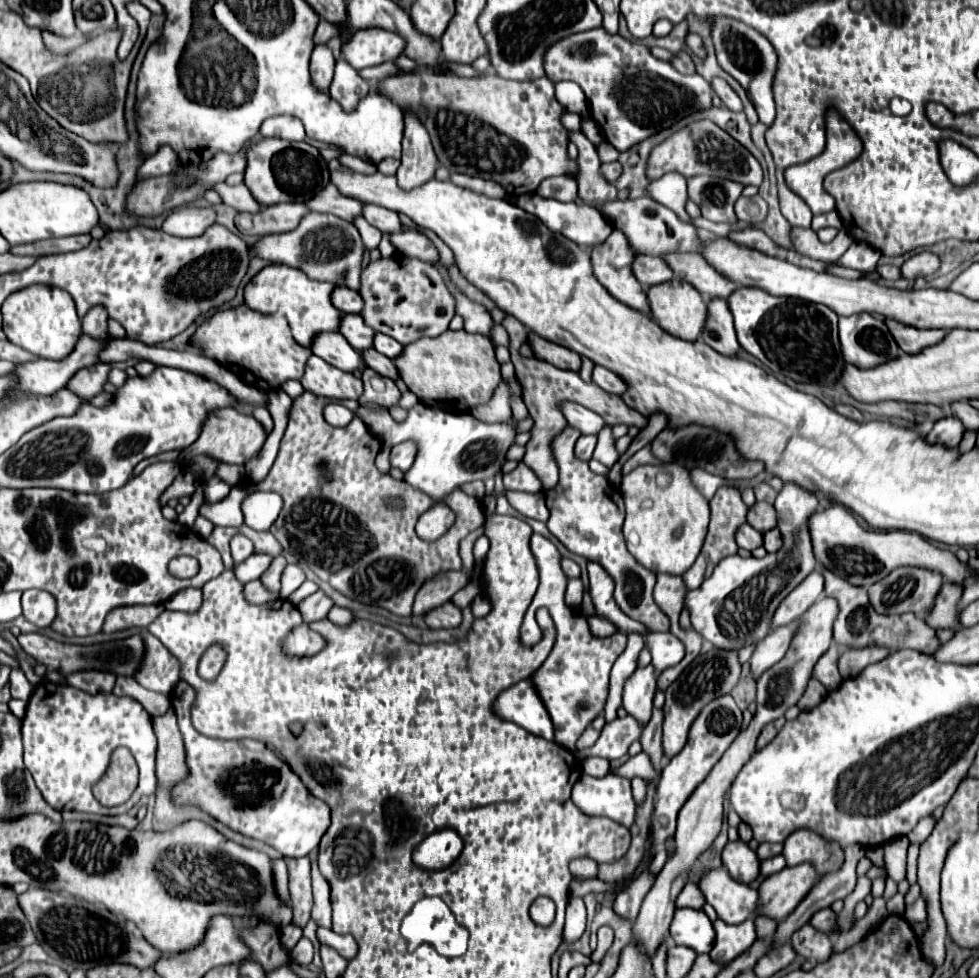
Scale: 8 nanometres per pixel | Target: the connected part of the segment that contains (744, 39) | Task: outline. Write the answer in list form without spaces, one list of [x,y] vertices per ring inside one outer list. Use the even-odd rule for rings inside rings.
[[[714,17],[710,25],[710,35],[716,47],[716,57],[720,67],[730,73],[750,95],[750,101],[754,103],[758,117],[764,125],[772,125],[776,117],[776,107],[774,107],[774,97],[772,97],[772,81],[776,73],[776,51],[770,45],[770,41],[758,33],[756,29],[734,21],[730,17]]]

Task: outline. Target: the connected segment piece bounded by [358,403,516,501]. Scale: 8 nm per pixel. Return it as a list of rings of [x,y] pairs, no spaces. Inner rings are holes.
[[[422,403],[414,405],[408,411],[408,419],[402,423],[396,423],[390,413],[372,413],[366,409],[358,409],[364,423],[372,429],[372,433],[384,443],[384,445],[396,445],[402,441],[416,441],[418,455],[414,461],[414,471],[404,473],[404,481],[408,481],[412,487],[428,493],[432,499],[440,501],[460,485],[468,481],[484,481],[494,475],[504,465],[504,457],[508,447],[514,443],[516,427],[508,423],[494,423],[486,425],[478,419],[474,419],[468,413],[450,413],[436,407],[426,407]]]

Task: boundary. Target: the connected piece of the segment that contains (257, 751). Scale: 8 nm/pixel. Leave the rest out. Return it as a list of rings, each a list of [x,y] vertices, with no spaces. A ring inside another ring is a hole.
[[[180,681],[170,693],[190,767],[190,777],[172,789],[176,805],[196,803],[230,829],[272,845],[284,857],[302,857],[316,849],[330,827],[330,807],[316,799],[300,777],[264,743],[254,739],[224,741],[200,735],[190,721],[194,697],[196,693],[186,681]]]

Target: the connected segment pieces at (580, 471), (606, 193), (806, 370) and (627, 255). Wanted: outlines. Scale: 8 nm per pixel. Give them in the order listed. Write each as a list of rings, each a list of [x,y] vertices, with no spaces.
[[[568,427],[568,429],[560,431],[550,443],[550,449],[554,453],[554,459],[558,461],[558,471],[560,471],[560,479],[554,489],[544,491],[542,485],[538,485],[536,473],[532,469],[528,469],[524,463],[518,463],[518,467],[514,471],[504,475],[504,489],[526,491],[526,493],[542,491],[550,512],[546,523],[550,533],[554,537],[558,537],[566,549],[576,555],[582,555],[590,561],[600,563],[610,573],[610,577],[616,583],[614,599],[626,615],[630,615],[638,623],[647,623],[649,630],[668,632],[670,619],[658,609],[658,605],[654,603],[654,597],[652,597],[656,573],[642,567],[626,549],[626,541],[622,535],[622,523],[625,519],[624,501],[614,501],[612,496],[608,495],[610,481],[602,475],[594,475],[588,469],[588,463],[575,456],[574,447],[578,437],[580,437],[578,429]]]
[[[568,131],[568,139],[578,147],[578,197],[594,205],[598,201],[616,199],[616,187],[600,177],[600,159],[596,147],[578,131]]]
[[[738,287],[728,297],[728,307],[734,315],[734,329],[738,335],[738,343],[750,355],[760,359],[774,373],[782,373],[794,381],[812,381],[818,385],[836,385],[844,357],[840,353],[838,343],[838,315],[826,305],[810,303],[796,297],[774,297],[756,287]]]
[[[612,231],[612,235],[592,247],[592,267],[596,279],[608,289],[612,297],[624,305],[648,313],[648,297],[638,279],[630,273],[630,261],[634,261],[634,249],[630,249],[624,233]]]

